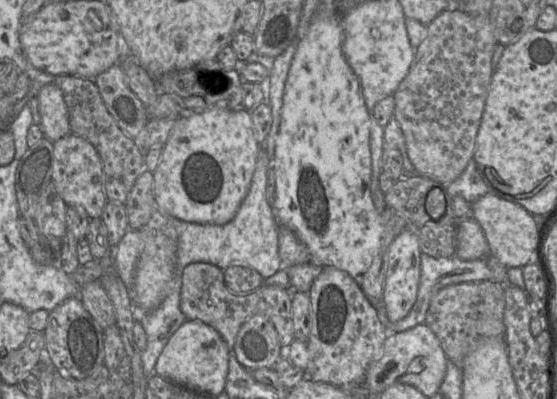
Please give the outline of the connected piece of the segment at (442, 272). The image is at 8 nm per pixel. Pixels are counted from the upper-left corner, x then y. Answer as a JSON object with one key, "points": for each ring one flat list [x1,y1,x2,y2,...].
{"points":[[421,254,421,274,418,295,415,304,402,320,391,323,388,320,385,307,377,307,378,317,389,333,403,332,419,324,425,323,425,317,432,298,444,287,473,281,494,281,494,273,487,264,486,258,476,260,462,260,456,255,449,258,434,258,427,254]]}

